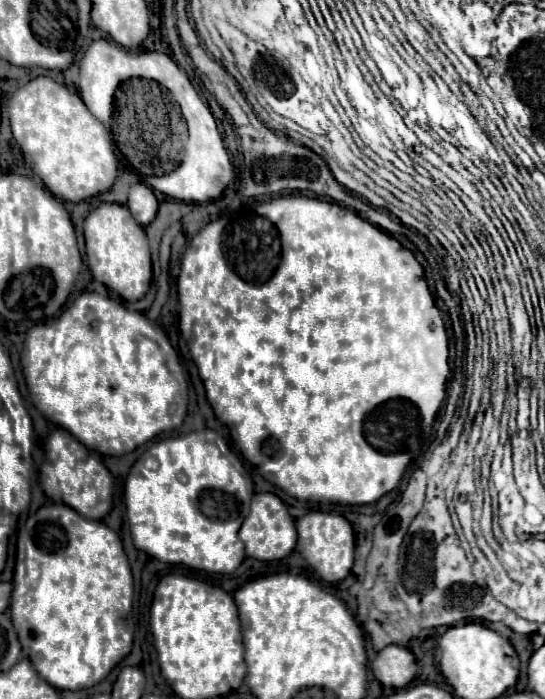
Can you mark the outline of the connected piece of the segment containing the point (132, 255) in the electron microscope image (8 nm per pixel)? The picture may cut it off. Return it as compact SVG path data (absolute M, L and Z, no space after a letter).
M103 203L85 219L87 265L95 281L115 291L125 301L141 299L151 285L151 253L145 229L131 219L125 205Z

